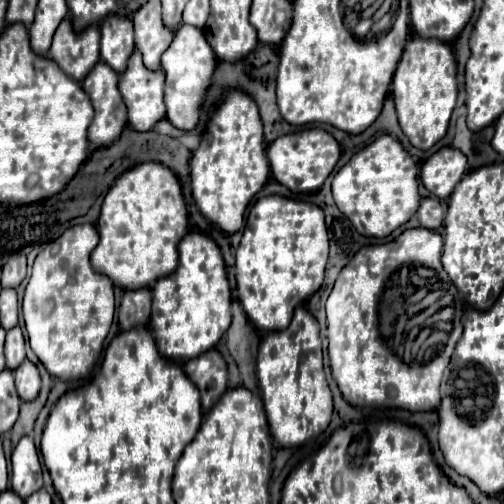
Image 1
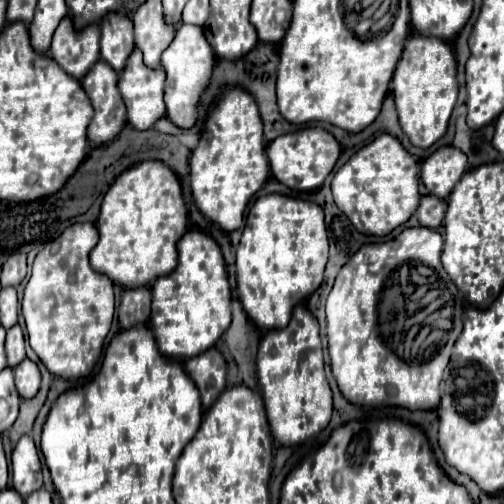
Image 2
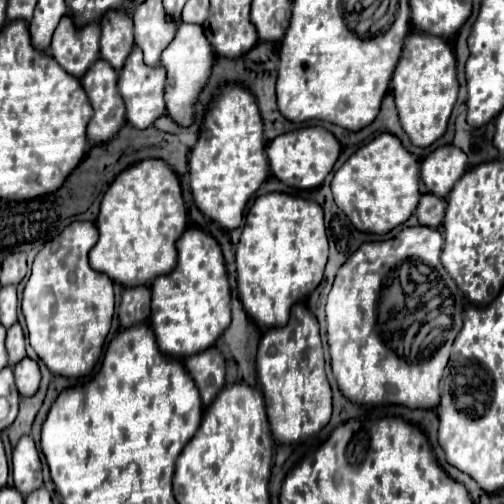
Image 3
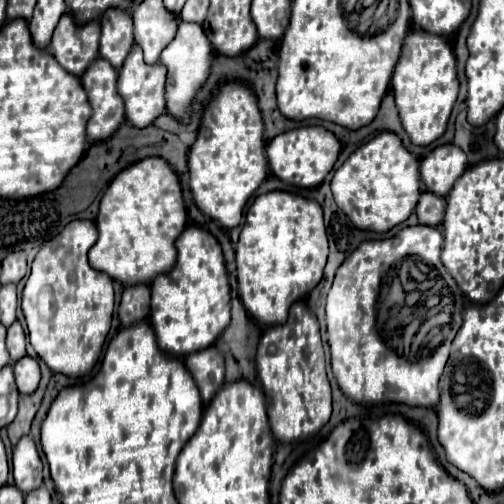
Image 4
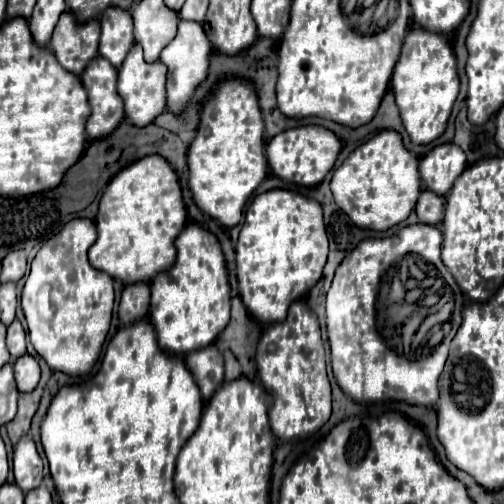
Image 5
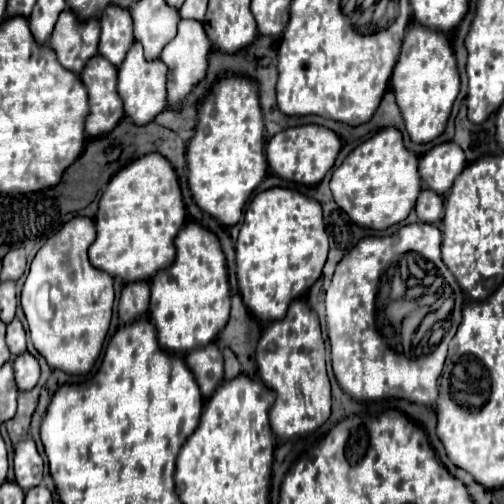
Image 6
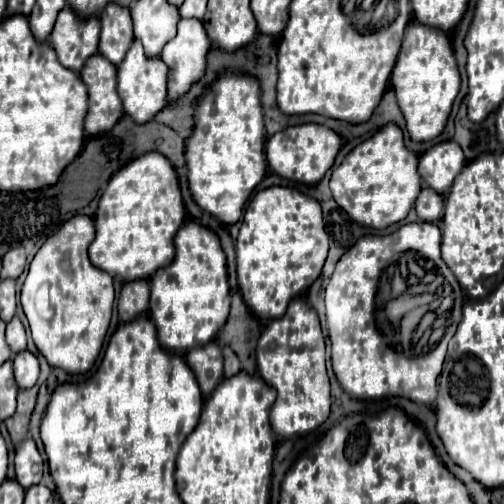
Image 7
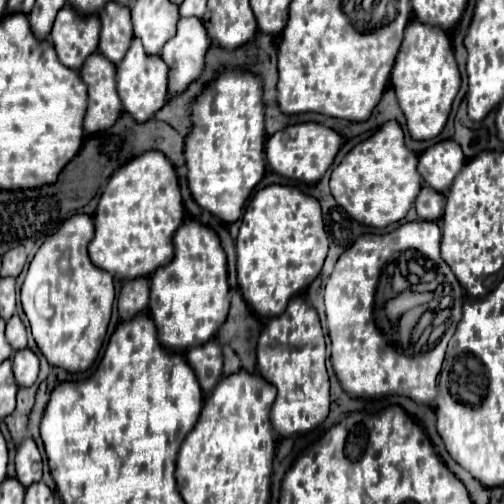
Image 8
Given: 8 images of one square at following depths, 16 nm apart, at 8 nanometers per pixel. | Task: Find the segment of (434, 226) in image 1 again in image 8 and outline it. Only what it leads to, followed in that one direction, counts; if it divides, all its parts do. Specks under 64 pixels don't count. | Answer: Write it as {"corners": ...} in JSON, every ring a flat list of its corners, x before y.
{"corners":[[428,186,422,188,416,198,416,212,418,212,420,220,438,222,444,212,444,194,440,194]]}

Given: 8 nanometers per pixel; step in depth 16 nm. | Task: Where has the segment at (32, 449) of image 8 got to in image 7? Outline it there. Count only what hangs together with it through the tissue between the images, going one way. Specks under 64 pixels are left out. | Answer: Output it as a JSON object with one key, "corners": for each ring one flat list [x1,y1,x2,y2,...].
{"corners":[[30,436,24,438,20,444,16,444,14,470,16,470,16,482,24,490,42,482,42,456]]}

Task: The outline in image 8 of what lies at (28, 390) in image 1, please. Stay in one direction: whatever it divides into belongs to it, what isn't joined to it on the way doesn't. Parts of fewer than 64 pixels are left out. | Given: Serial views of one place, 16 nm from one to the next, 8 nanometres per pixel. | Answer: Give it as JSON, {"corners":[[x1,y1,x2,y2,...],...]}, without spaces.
{"corners":[[20,350,12,356,12,364,14,364,14,376,18,386,32,386,38,378,38,358,34,352]]}

